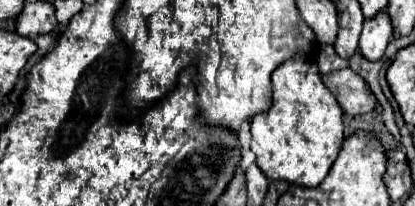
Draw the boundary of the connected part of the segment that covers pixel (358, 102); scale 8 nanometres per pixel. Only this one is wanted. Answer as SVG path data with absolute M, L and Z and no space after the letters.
M344 68L332 74L324 74L322 78L346 114L368 114L378 106L370 86L354 70Z

